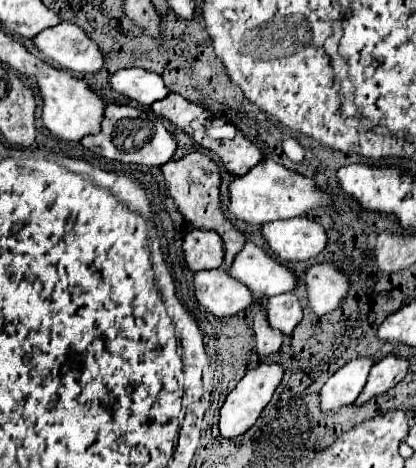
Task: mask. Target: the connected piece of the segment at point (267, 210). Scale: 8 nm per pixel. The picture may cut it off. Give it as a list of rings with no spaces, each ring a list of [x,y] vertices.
[[[262,159],[254,169],[250,169],[246,175],[232,175],[230,187],[228,187],[228,213],[236,219],[242,219],[246,223],[268,223],[276,219],[290,219],[300,217],[308,213],[310,209],[322,207],[330,209],[330,199],[326,193],[322,193],[312,179],[302,177],[282,165],[278,165],[272,159]]]

